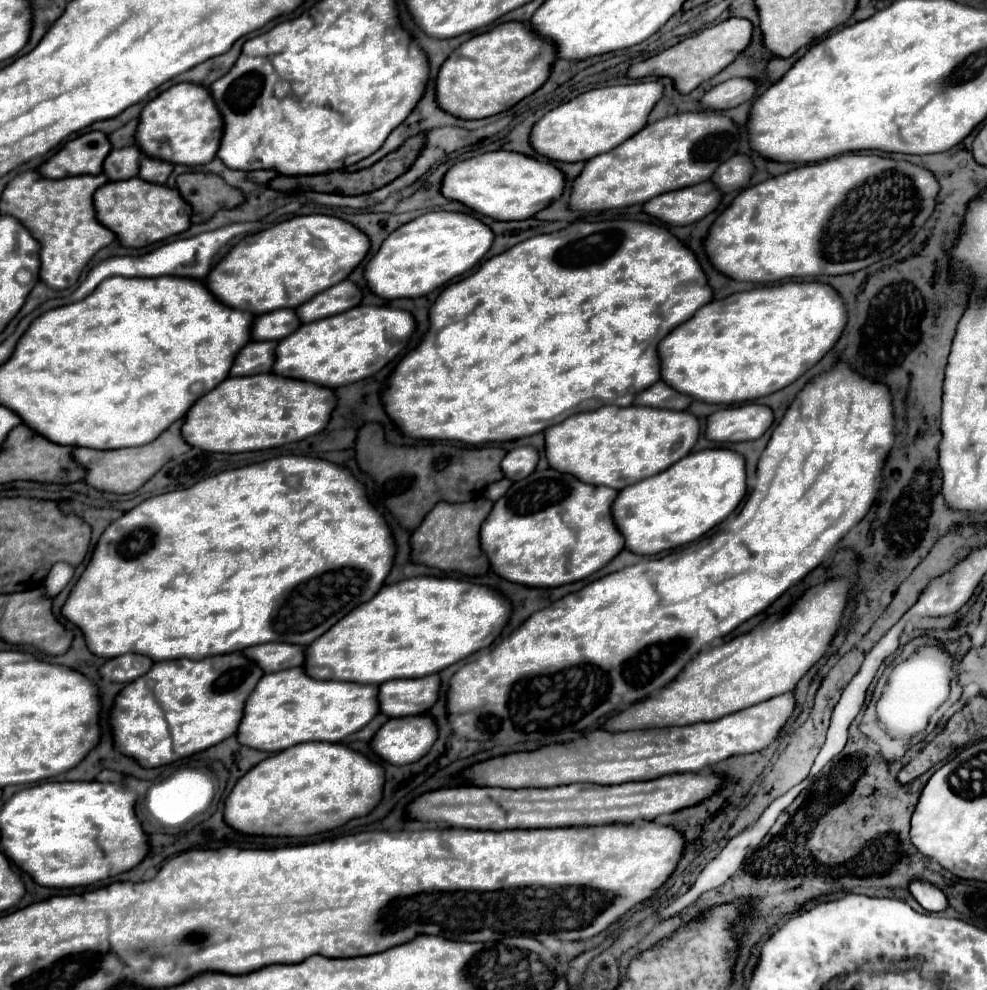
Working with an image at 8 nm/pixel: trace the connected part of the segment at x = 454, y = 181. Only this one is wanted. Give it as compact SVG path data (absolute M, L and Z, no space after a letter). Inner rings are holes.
M486 152L470 160L454 164L442 178L442 196L462 202L470 210L490 216L494 220L526 220L552 200L560 198L564 190L564 174L550 162L538 162L516 152Z

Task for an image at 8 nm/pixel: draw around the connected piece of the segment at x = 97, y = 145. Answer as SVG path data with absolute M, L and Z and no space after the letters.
M88 132L66 142L38 172L46 178L66 178L76 174L100 174L102 160L112 150L104 132Z

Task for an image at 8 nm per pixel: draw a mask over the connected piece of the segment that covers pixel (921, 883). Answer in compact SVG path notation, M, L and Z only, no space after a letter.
M910 880L908 890L916 898L916 902L928 912L942 912L948 906L948 900L942 894L942 890L938 890L934 884L926 880Z

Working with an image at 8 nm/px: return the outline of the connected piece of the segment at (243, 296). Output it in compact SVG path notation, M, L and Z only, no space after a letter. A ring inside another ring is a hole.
M296 216L290 220L284 220L268 230L250 234L242 238L212 270L210 276L206 276L206 288L210 288L212 296L226 304L228 308L246 310L254 316L274 312L278 308L298 308L300 304L308 302L318 292L342 282L366 256L370 248L370 240L364 232L360 232L356 226L334 218L334 216Z

